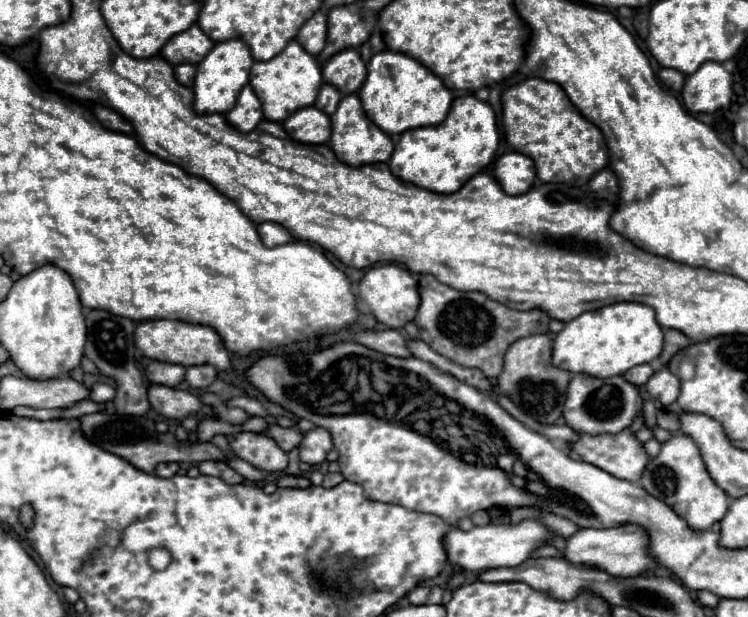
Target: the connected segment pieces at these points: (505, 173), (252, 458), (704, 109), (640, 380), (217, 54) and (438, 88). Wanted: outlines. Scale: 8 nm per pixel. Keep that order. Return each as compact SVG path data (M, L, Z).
M510 151L496 161L494 177L500 179L500 185L508 191L508 195L520 195L534 185L536 167L524 153Z
M240 431L234 435L228 435L230 449L250 465L268 471L268 473L280 473L288 465L288 455L276 445L276 441L264 433L250 433Z
M706 61L700 69L686 77L686 85L682 89L682 101L690 113L714 113L730 105L732 97L732 75L716 61Z
M644 363L644 365L636 365L636 367L628 369L622 377L624 377L628 383L632 383L632 385L644 385L644 383L650 379L652 371L654 371L654 369L652 369L648 363Z
M242 39L216 43L214 49L196 65L198 69L194 79L196 113L228 113L236 103L236 95L240 95L244 85L248 85L248 73L252 63L254 63L254 57Z
M386 49L370 59L368 77L360 89L360 99L368 117L382 131L388 135L400 135L412 127L442 123L452 103L452 93L444 87L442 79L432 75L432 71L428 71L422 63L404 53Z

